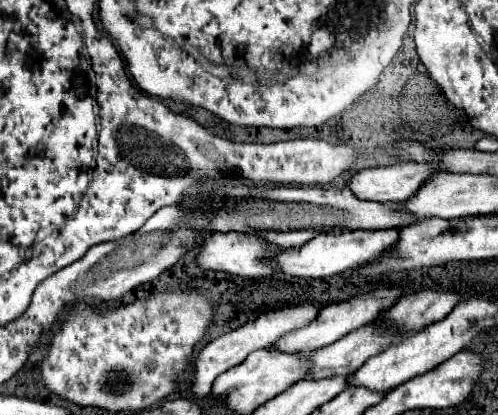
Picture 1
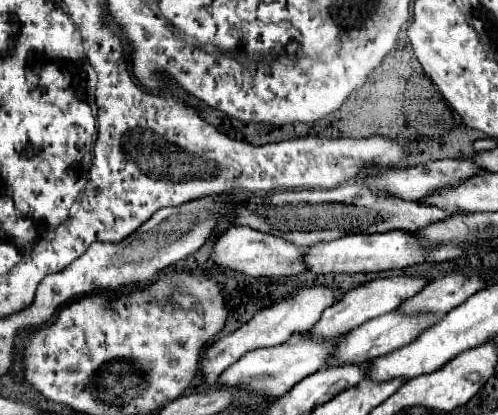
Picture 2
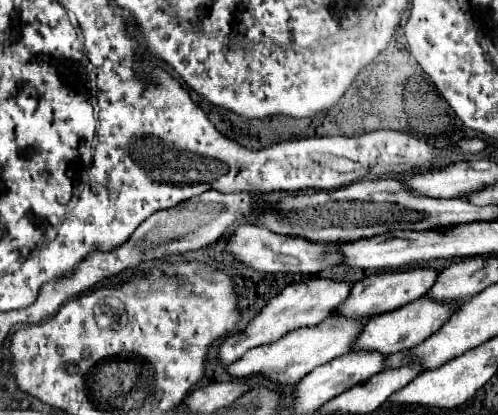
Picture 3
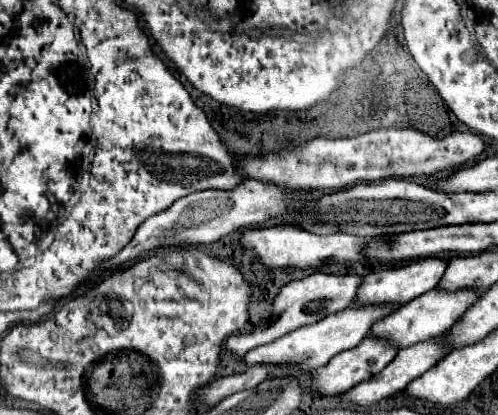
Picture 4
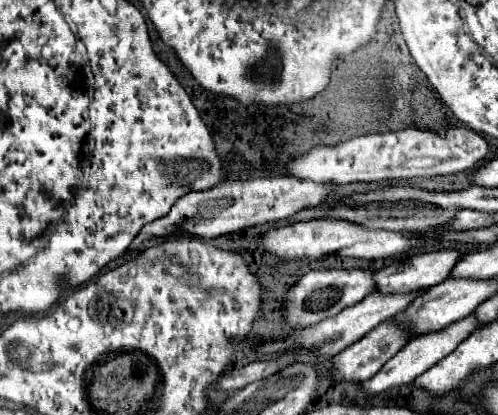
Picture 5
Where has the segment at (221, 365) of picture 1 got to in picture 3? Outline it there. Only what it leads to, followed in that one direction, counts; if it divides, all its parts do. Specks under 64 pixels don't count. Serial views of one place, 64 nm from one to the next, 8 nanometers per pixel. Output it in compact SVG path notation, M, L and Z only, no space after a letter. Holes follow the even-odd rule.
M310 278L306 282L288 284L278 296L274 296L268 302L268 306L262 308L262 312L246 326L244 332L236 332L224 340L224 344L220 346L220 354L218 354L220 360L224 364L232 364L240 360L242 354L248 352L250 348L272 344L292 330L320 324L328 314L332 314L332 310L336 310L350 296L350 290L352 290L352 282L336 282L330 278Z

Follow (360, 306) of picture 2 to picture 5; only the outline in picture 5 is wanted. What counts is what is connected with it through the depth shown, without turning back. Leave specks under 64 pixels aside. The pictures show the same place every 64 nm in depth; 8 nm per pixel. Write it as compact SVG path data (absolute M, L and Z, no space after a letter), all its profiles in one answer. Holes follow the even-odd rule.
M438 248L422 254L410 254L408 258L396 260L390 266L376 272L376 286L380 292L414 292L430 288L446 280L464 256L456 248Z

